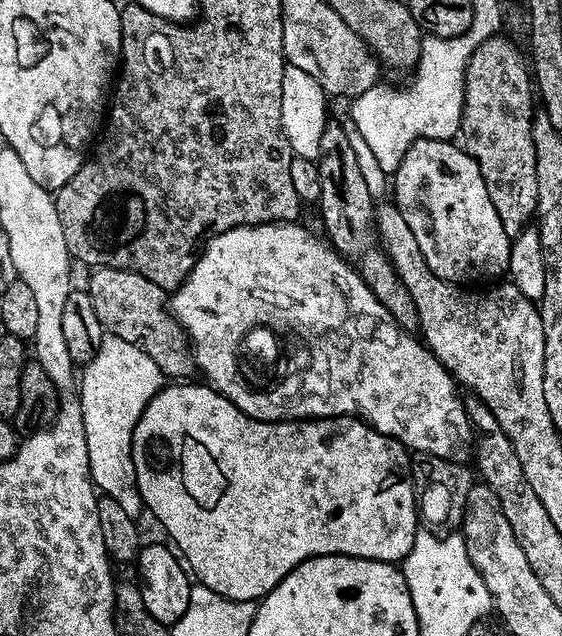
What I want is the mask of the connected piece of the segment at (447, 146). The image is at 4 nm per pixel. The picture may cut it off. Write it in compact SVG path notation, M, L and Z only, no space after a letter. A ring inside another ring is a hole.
M417 139L407 149L406 155L402 157L402 161L397 171L391 179L391 191L397 194L395 205L403 213L403 221L407 221L407 225L411 225L411 233L415 233L415 241L419 241L419 249L423 253L423 257L427 261L427 265L441 279L447 279L450 283L458 285L473 285L476 279L493 279L496 275L504 276L509 269L509 244L511 236L503 229L503 221L499 221L499 213L495 213L495 205L491 205L491 197L487 197L487 185L483 181L483 173L479 173L479 165L469 156L468 151L460 146L456 147L456 142L446 141L443 139Z

